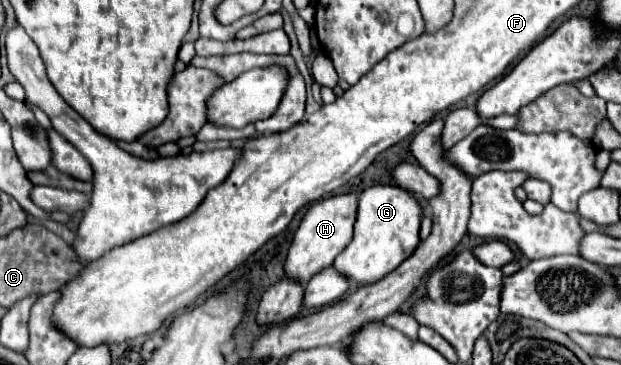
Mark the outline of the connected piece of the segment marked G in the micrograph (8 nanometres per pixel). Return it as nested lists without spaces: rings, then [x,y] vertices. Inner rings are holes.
[[[396,185],[368,187],[358,201],[358,219],[354,225],[354,239],[336,257],[334,267],[354,283],[360,283],[360,285],[374,283],[376,279],[388,275],[406,257],[414,253],[414,249],[420,243],[420,237],[418,237],[420,219],[422,219],[422,207],[410,191]]]

